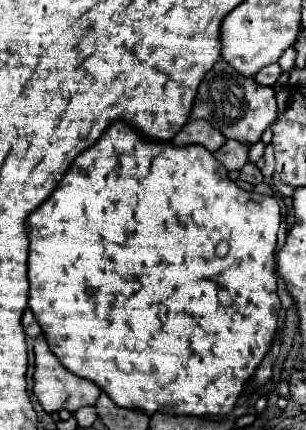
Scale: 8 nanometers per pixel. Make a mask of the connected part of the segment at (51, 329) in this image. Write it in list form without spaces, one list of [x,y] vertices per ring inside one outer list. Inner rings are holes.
[[[122,120],[110,124],[102,138],[80,158],[94,158],[94,162],[88,170],[68,170],[52,196],[26,220],[26,232],[30,238],[28,308],[42,326],[50,350],[58,356],[64,368],[76,376],[96,382],[118,406],[140,408],[146,414],[228,414],[234,408],[244,382],[254,374],[264,354],[268,352],[278,324],[280,300],[276,296],[276,234],[280,226],[280,208],[276,198],[242,190],[228,178],[228,170],[204,146],[174,146],[172,142],[152,142],[138,134],[136,128],[126,126]],[[220,240],[230,244],[230,252],[224,258],[214,254],[214,248]]]

